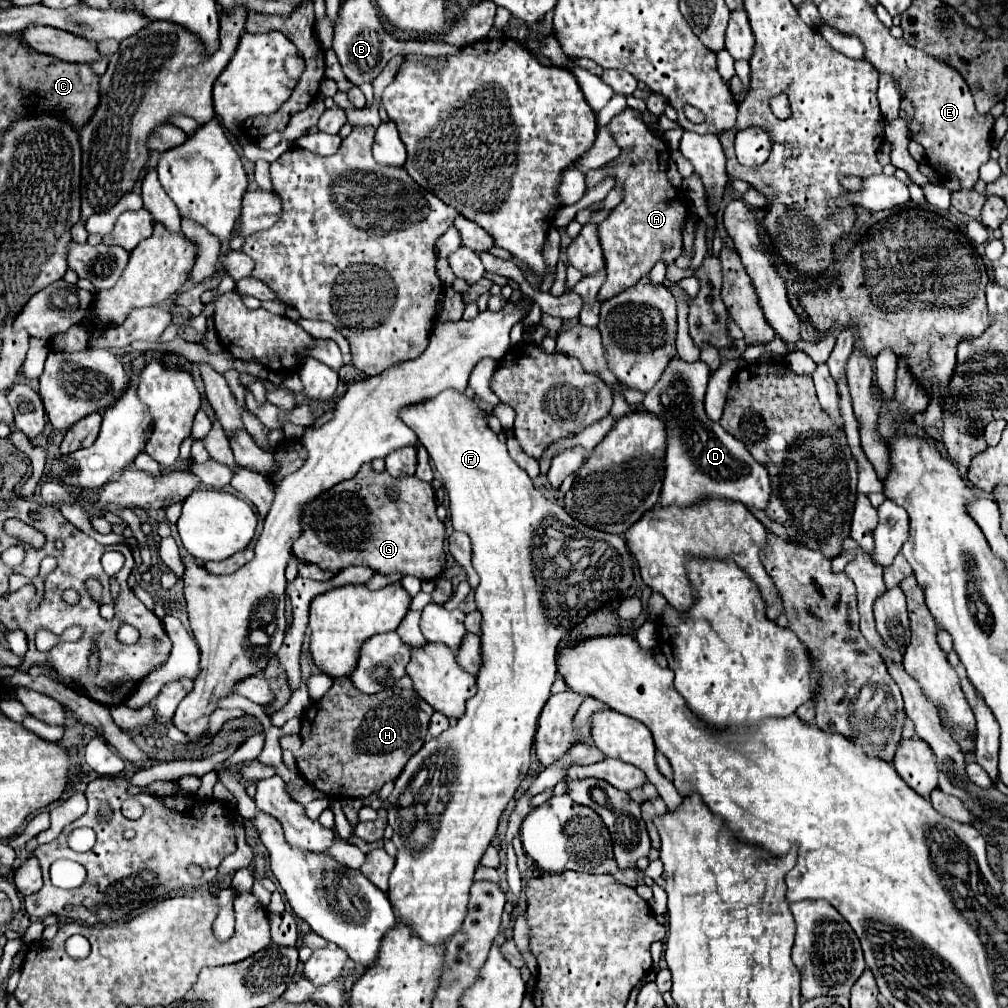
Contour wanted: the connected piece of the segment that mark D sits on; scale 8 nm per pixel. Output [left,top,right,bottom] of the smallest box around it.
[644,357,770,509]

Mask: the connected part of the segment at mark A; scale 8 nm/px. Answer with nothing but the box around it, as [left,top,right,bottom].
[586,107,688,301]

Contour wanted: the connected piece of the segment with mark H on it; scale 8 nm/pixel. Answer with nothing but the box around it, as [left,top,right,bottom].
[296,677,434,799]

